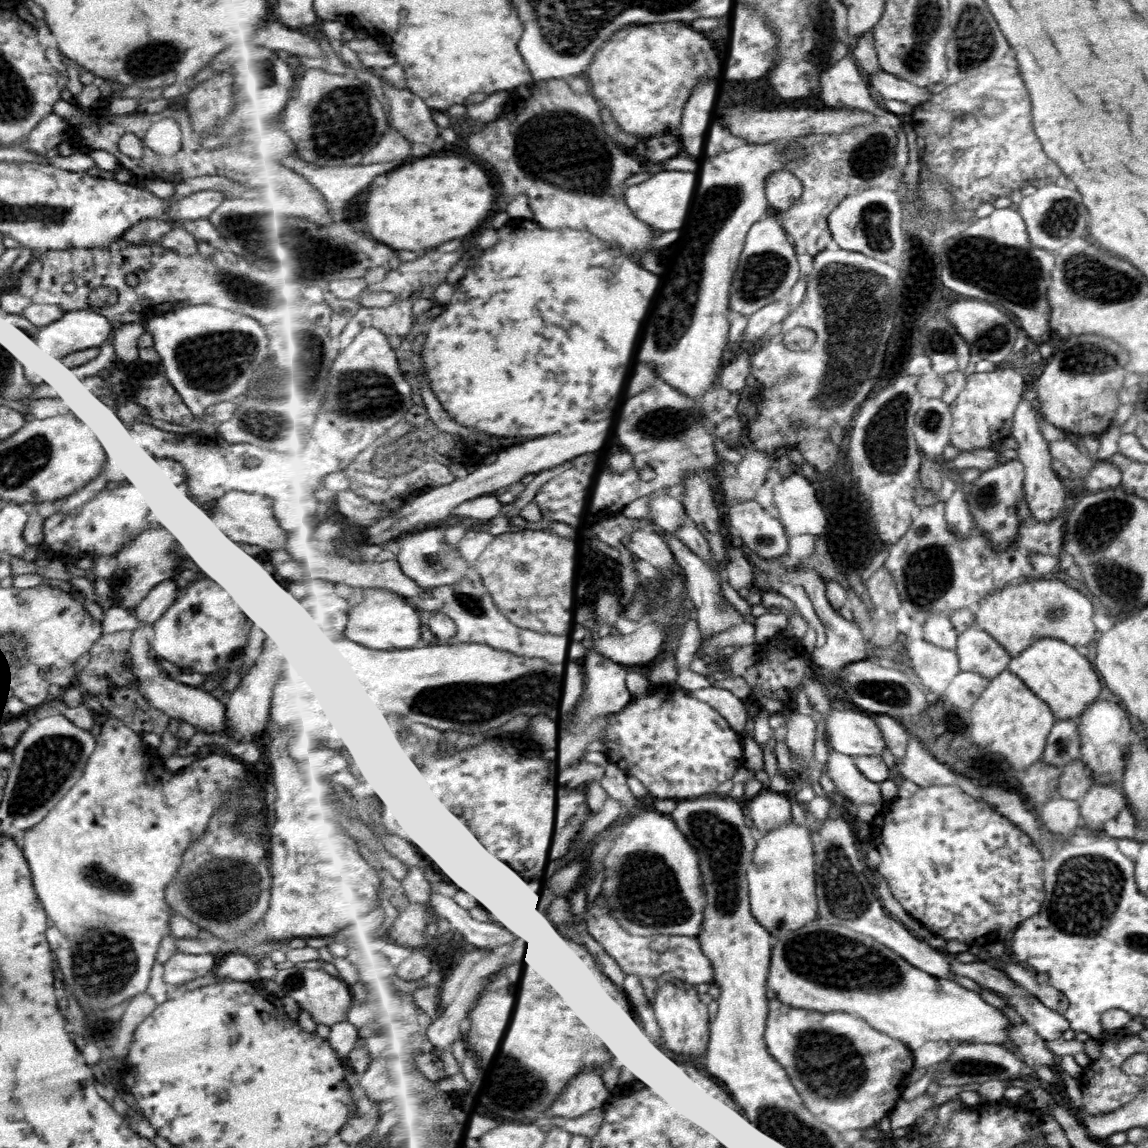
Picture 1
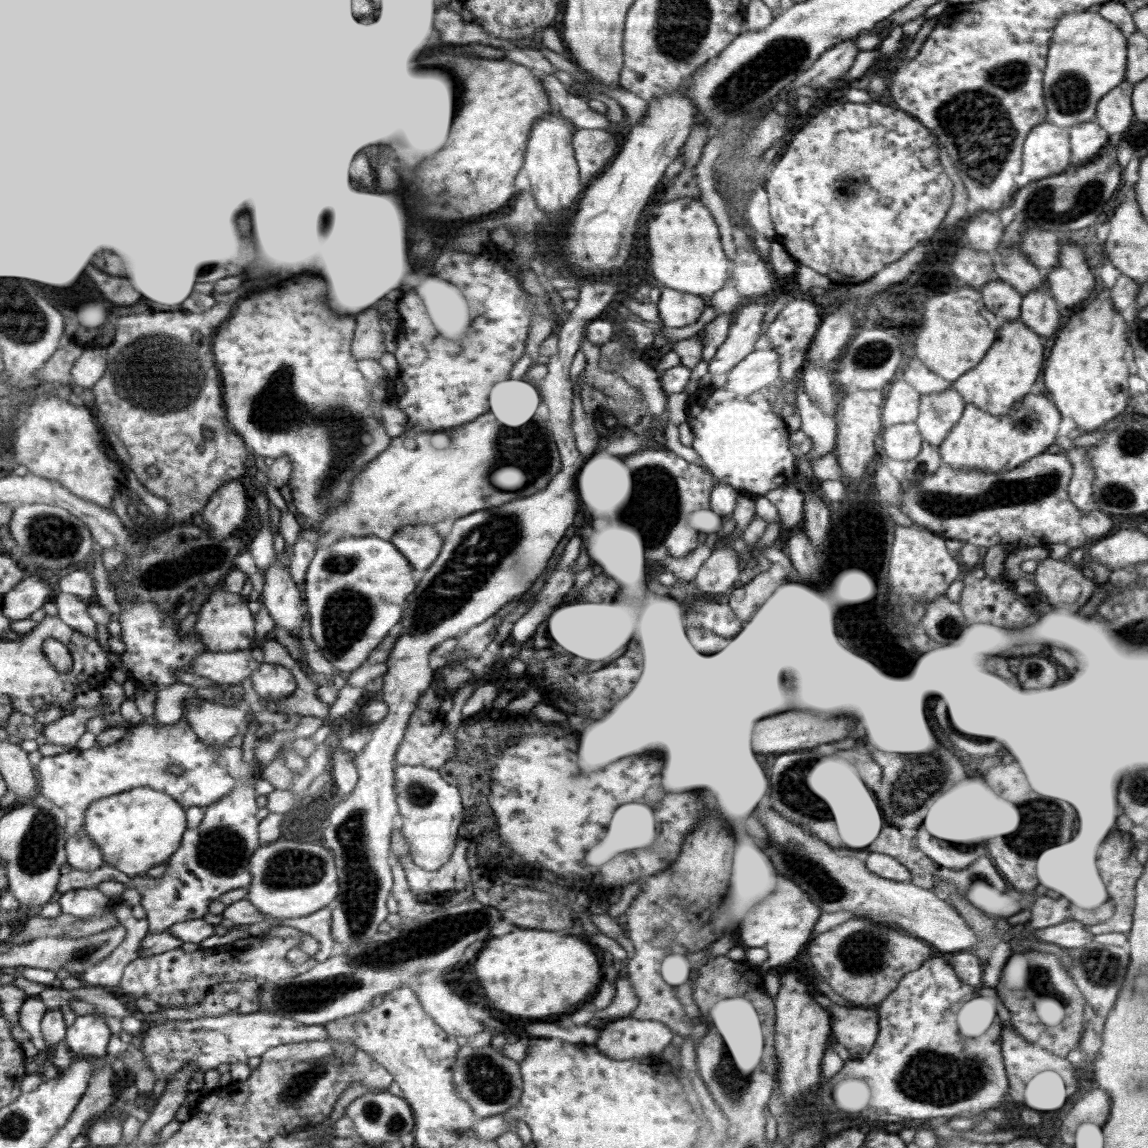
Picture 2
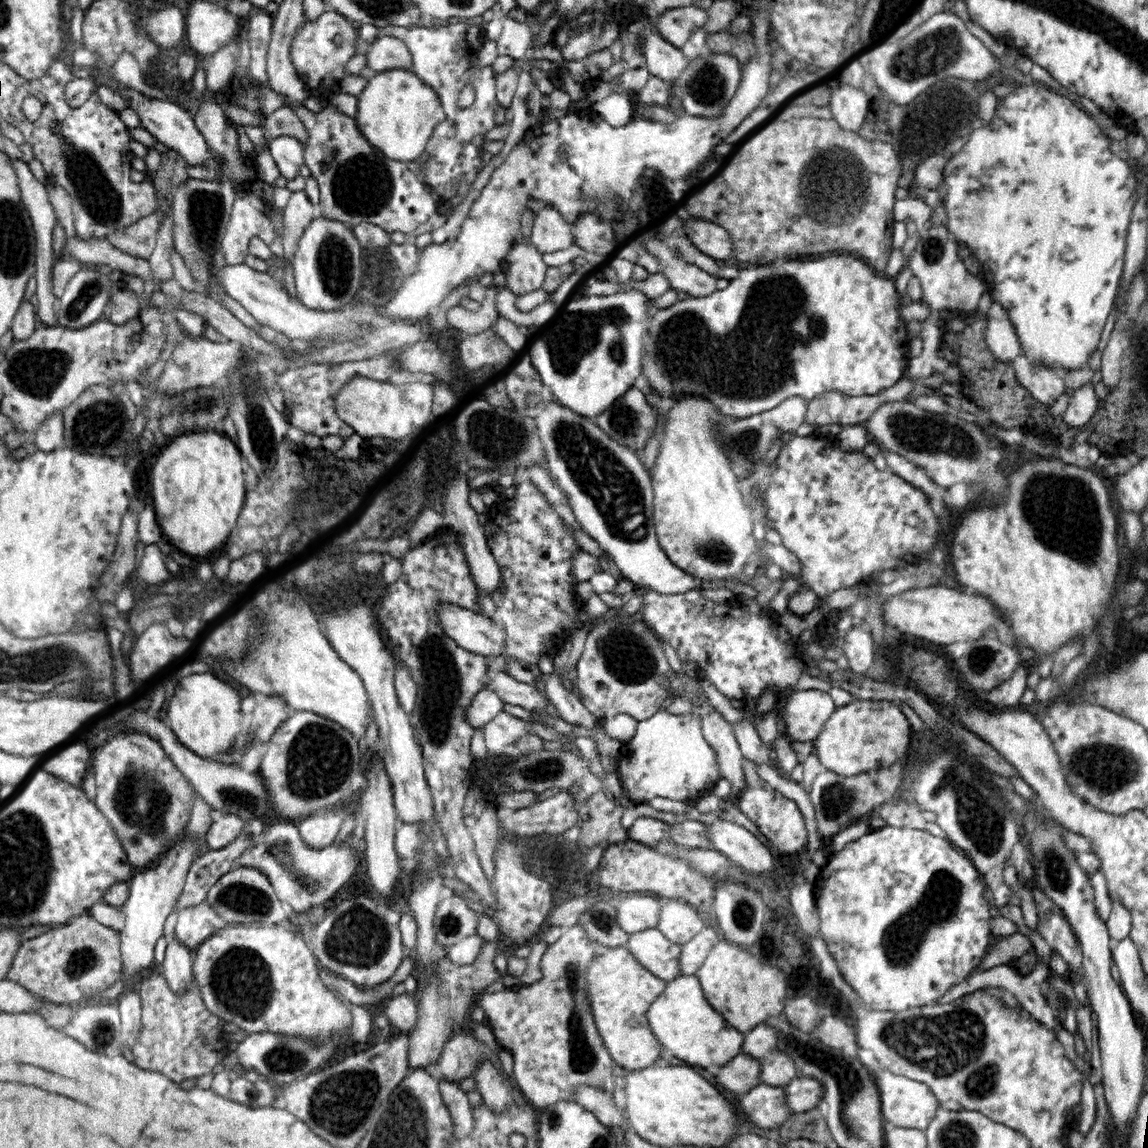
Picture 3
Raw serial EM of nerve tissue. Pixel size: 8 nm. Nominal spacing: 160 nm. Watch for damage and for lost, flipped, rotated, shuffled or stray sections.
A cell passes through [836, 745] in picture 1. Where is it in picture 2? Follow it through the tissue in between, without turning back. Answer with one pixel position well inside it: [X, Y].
[761, 369]

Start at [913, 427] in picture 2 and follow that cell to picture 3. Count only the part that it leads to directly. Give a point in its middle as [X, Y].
[636, 912]

